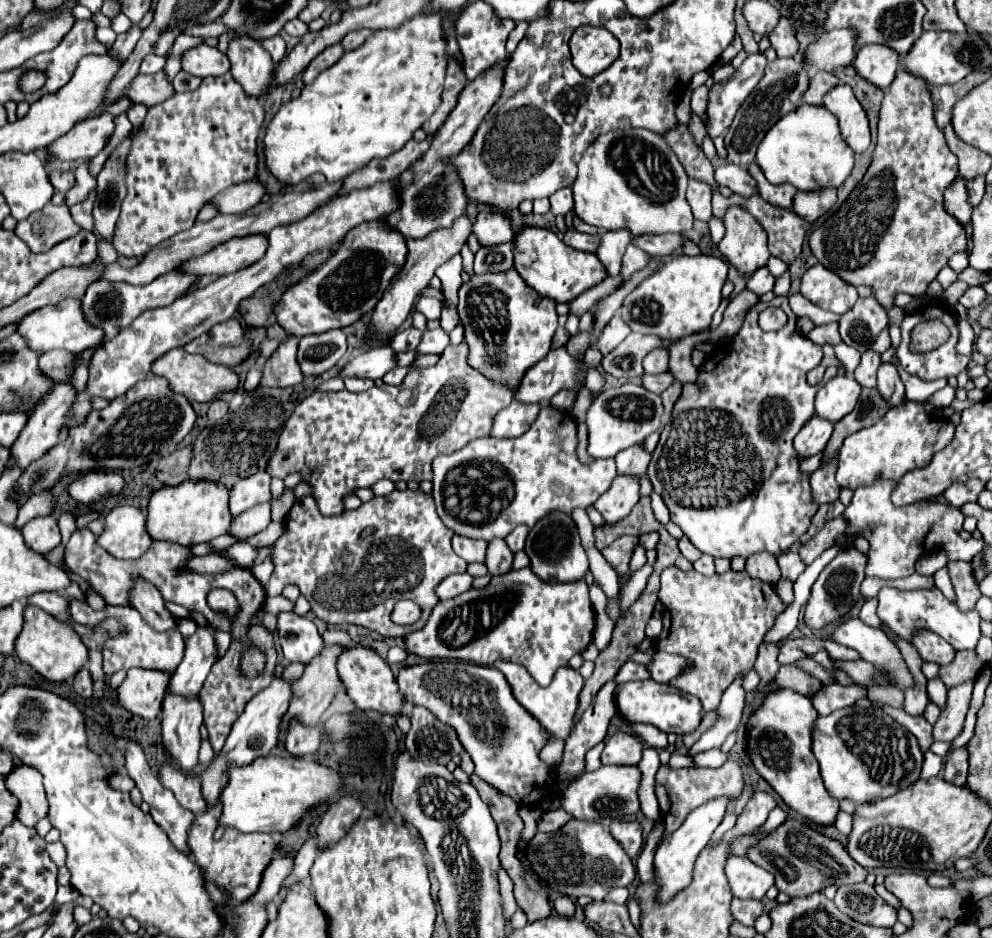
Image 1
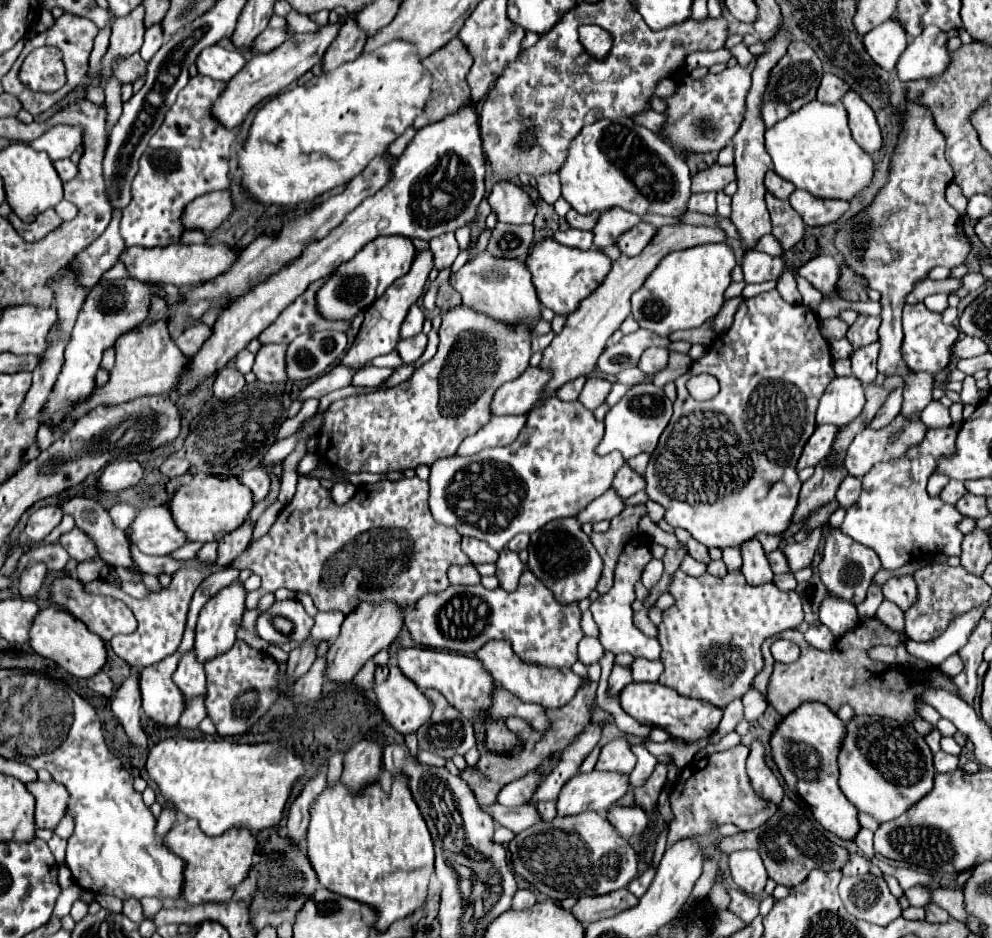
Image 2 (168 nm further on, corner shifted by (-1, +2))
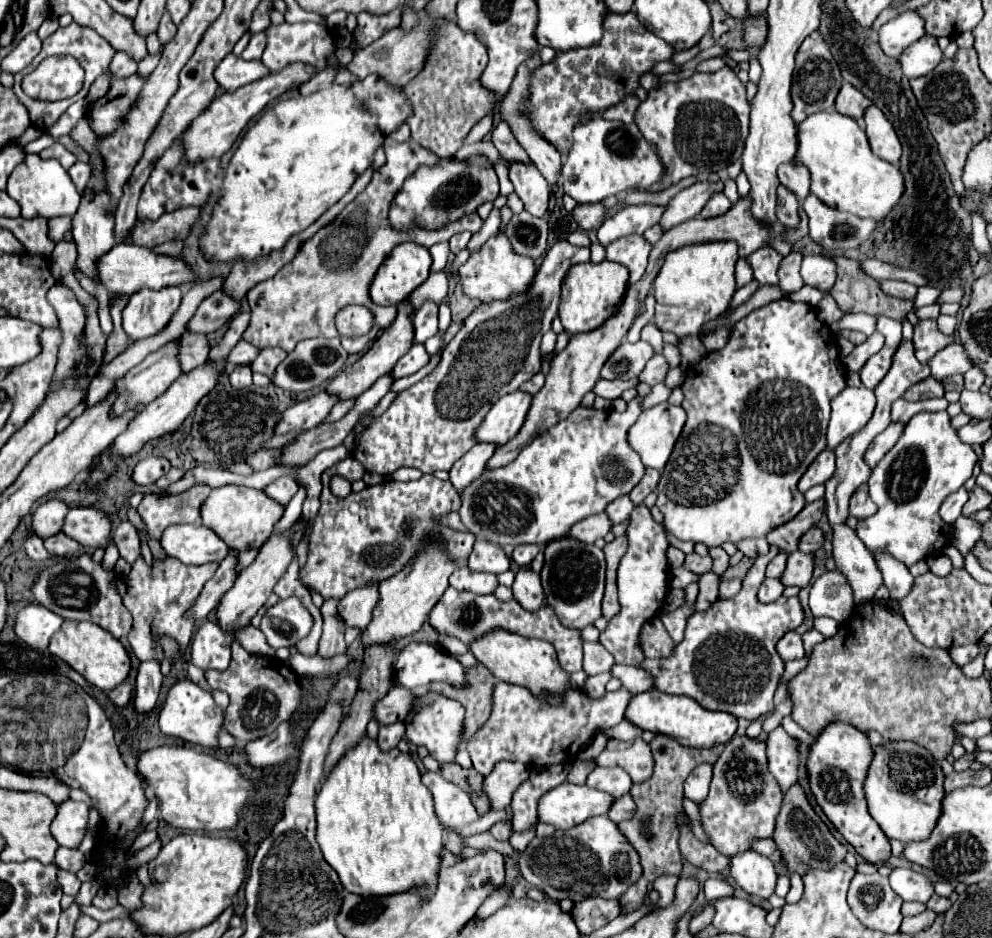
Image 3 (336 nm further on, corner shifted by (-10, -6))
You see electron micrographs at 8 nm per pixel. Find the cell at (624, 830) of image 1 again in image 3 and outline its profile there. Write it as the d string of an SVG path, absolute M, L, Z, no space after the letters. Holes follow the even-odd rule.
M628 792L626 796L618 796L618 798L614 798L614 804L610 804L608 818L610 818L612 822L618 824L618 822L622 822L622 820L632 818L634 812L636 812L636 804L634 804L630 792Z

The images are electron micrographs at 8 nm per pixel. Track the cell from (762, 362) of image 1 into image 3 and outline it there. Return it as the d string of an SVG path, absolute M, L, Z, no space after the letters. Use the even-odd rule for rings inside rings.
M776 300L764 308L754 310L740 322L736 322L726 346L722 350L708 352L698 364L694 364L694 368L690 368L686 374L686 382L682 384L682 392L684 392L682 408L688 412L688 420L662 472L662 478L658 482L658 500L656 500L656 506L660 508L664 516L666 532L670 532L678 540L690 540L694 544L702 542L712 548L712 546L722 546L724 542L736 544L738 540L744 540L744 538L762 538L774 528L792 520L804 508L804 496L798 492L796 484L800 476L806 472L806 468L814 462L814 458L826 448L826 426L830 418L830 400L846 388L844 374L846 374L846 368L840 360L836 336L824 322L816 318L816 310L804 302Z

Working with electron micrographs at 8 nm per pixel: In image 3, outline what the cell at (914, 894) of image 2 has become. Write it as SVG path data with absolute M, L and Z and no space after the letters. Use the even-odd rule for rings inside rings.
M894 868L889 876L891 888L904 901L928 902L934 894L934 884L922 872L910 868Z

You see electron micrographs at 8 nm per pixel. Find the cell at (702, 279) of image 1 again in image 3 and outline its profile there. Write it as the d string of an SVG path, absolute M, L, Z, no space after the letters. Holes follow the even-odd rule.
M702 242L702 244L688 244L682 248L676 248L666 254L664 266L658 272L654 280L654 296L656 296L656 314L654 322L660 330L670 330L676 336L688 336L698 334L700 328L708 322L718 318L722 312L728 310L730 300L736 292L736 280L734 280L734 268L738 262L738 244L734 242Z

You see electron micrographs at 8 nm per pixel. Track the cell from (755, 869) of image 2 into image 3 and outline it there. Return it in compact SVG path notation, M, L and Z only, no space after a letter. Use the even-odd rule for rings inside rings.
M754 850L730 858L730 876L742 890L758 898L768 898L774 892L778 878L774 864Z

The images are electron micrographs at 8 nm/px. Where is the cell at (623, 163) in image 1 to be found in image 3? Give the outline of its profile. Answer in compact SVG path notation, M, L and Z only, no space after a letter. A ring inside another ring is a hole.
M592 118L578 124L572 132L570 154L562 166L560 184L568 196L578 204L602 202L608 196L632 190L636 186L648 188L662 178L662 164L654 146L646 142L636 124L624 124L620 120Z

